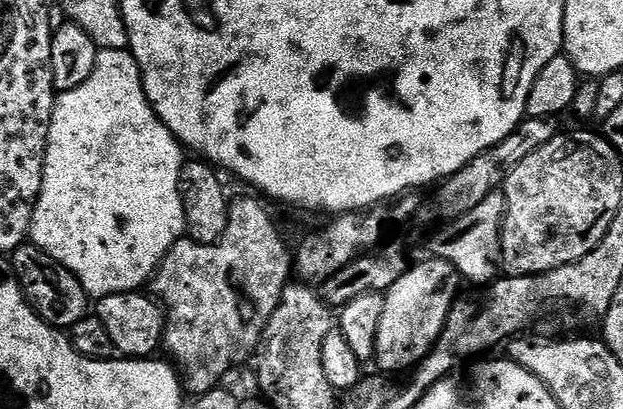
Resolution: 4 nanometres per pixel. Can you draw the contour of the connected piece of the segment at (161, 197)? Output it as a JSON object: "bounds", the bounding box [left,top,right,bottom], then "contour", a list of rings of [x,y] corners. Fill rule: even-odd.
{"bounds":[31,49,186,299],"contour":[[[128,49],[99,50],[90,79],[86,79],[86,83],[57,96],[56,106],[50,119],[48,146],[44,152],[44,174],[42,175],[40,197],[36,201],[36,206],[32,212],[31,244],[37,245],[39,249],[44,249],[46,255],[58,259],[58,263],[62,263],[62,267],[69,269],[80,280],[89,298],[99,299],[106,295],[134,293],[143,290],[145,288],[144,284],[147,281],[149,284],[155,278],[156,270],[166,259],[170,247],[174,247],[174,243],[182,240],[186,233],[184,200],[180,194],[180,169],[185,160],[186,153],[180,142],[160,122],[158,115],[152,109],[152,104],[148,102],[148,96],[144,90],[144,80],[132,52]]]}

